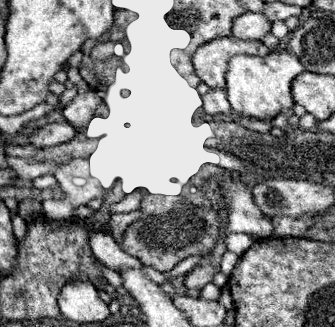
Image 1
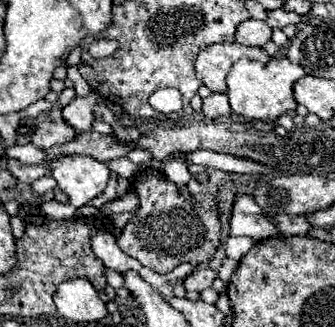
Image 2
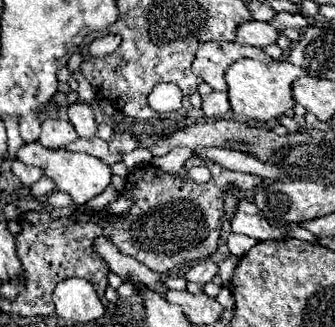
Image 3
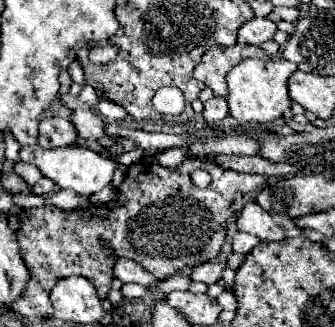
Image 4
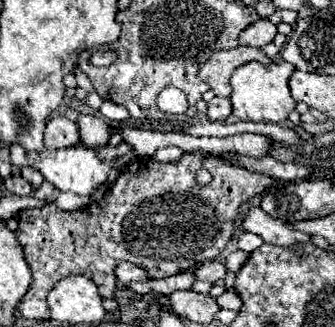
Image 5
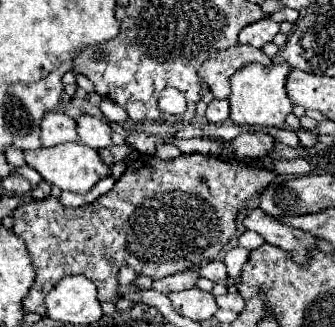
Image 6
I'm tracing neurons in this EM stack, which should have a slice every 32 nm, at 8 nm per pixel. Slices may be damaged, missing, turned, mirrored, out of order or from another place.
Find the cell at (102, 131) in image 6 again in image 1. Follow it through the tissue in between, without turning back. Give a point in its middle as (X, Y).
(82, 106)

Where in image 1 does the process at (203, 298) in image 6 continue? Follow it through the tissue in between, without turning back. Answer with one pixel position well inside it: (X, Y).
(204, 316)

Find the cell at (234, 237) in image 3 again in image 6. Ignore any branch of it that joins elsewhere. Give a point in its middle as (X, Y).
(250, 241)

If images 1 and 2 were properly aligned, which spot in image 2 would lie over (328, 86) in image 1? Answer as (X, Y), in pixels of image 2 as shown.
(330, 89)

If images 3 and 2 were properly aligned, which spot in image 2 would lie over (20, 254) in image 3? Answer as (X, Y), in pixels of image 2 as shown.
(22, 252)

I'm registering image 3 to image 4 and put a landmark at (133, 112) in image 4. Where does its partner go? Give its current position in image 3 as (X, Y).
(129, 113)

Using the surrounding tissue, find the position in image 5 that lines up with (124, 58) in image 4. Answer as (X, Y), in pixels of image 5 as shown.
(125, 61)

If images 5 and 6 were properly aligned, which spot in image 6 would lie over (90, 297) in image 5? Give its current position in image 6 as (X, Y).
(89, 298)

